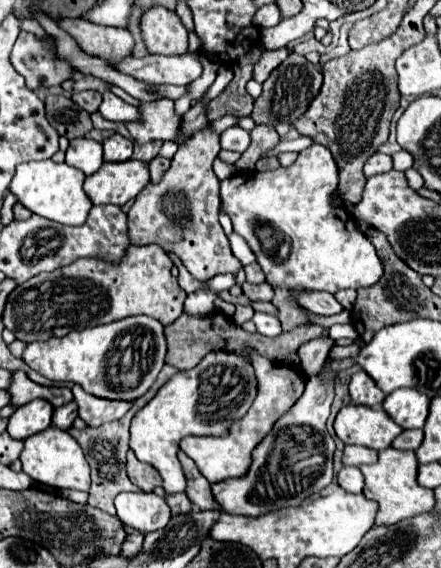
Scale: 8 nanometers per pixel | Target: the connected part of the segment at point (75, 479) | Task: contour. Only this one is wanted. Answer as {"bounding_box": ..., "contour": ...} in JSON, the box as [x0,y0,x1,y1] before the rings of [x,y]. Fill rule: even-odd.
{"bounding_box":[20,426,90,492],"contour":[[[50,426],[44,432],[38,432],[26,438],[20,460],[22,460],[22,470],[40,484],[46,484],[52,488],[84,490],[84,492],[90,490],[90,466],[82,454],[82,448],[68,432],[62,432],[56,426]]]}

